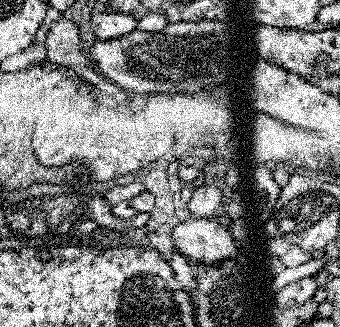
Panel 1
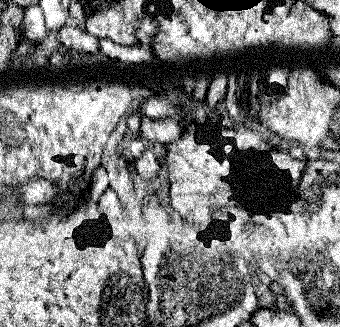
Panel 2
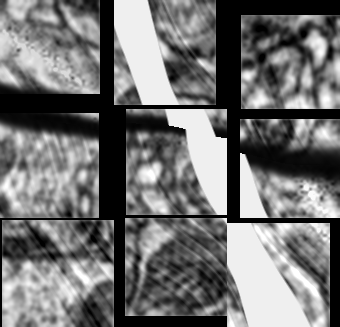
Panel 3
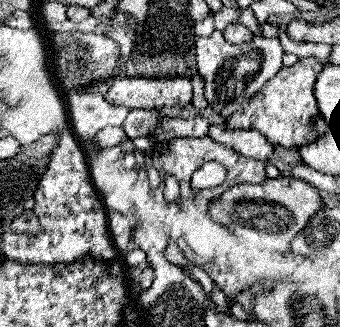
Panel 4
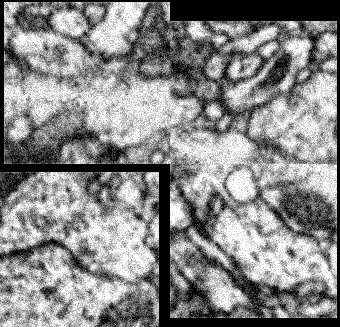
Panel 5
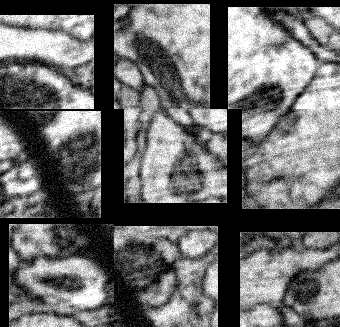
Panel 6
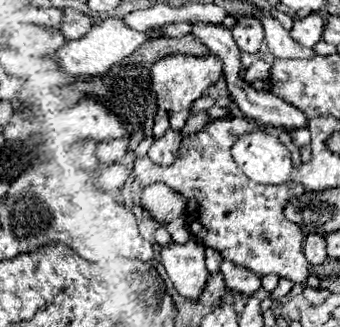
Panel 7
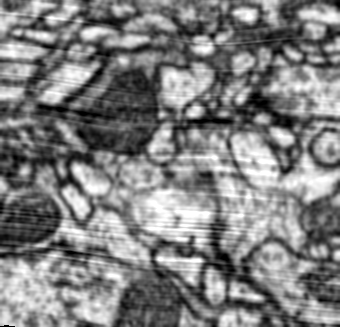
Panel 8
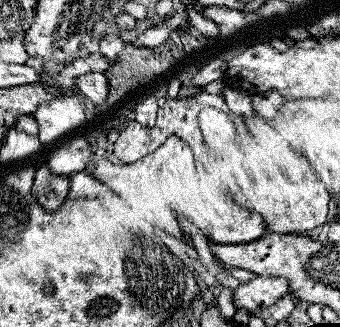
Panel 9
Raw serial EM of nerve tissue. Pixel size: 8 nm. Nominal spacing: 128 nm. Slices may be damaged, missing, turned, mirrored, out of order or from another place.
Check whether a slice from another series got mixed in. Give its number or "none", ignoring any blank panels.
6

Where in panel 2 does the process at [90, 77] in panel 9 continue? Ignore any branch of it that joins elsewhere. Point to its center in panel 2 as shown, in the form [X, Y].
[55, 3]

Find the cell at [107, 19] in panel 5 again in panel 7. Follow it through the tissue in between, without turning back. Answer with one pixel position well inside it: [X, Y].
[114, 41]

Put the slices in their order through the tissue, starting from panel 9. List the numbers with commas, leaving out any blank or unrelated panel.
9, 8, 7, 5, 4, 3, 2, 1

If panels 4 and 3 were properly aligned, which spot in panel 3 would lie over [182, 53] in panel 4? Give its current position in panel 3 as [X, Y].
[197, 73]

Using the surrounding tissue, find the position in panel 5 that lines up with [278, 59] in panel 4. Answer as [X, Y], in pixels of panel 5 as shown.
[296, 77]

